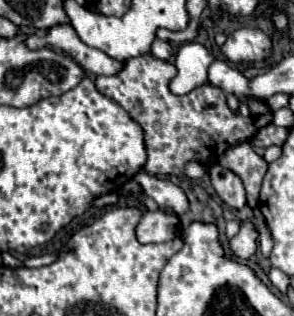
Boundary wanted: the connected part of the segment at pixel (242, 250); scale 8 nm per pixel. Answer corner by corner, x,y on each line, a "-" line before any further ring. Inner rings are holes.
243,221
239,233
229,243
231,243
231,249
237,257
249,259
257,251
257,239
259,239
257,225
253,225
251,221

